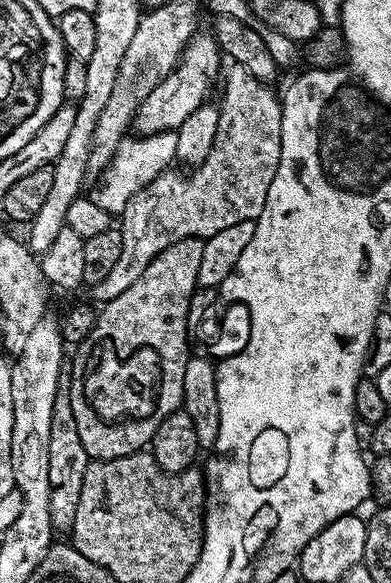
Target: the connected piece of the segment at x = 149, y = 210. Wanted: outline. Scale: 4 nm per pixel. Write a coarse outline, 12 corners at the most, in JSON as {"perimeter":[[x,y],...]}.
{"perimeter":[[235,63],[192,178],[165,171],[122,214],[122,295],[183,237],[255,221],[282,155],[282,101]]}

